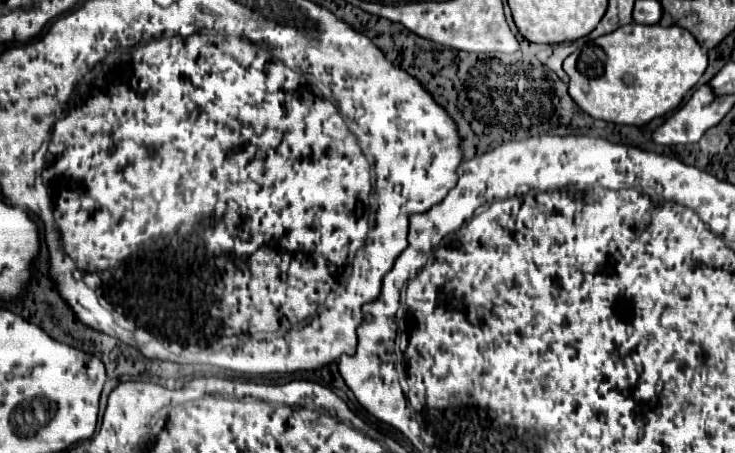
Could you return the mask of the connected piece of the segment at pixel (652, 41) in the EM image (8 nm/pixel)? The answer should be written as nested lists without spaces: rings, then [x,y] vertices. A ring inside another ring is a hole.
[[[631,23],[615,29],[589,47],[573,51],[563,69],[569,75],[569,95],[571,99],[591,117],[603,119],[619,125],[645,125],[655,117],[673,111],[685,97],[685,93],[697,85],[707,67],[707,53],[695,41],[695,37],[681,27],[661,27],[661,25],[639,25]],[[625,77],[633,77],[631,85],[625,85]]]

